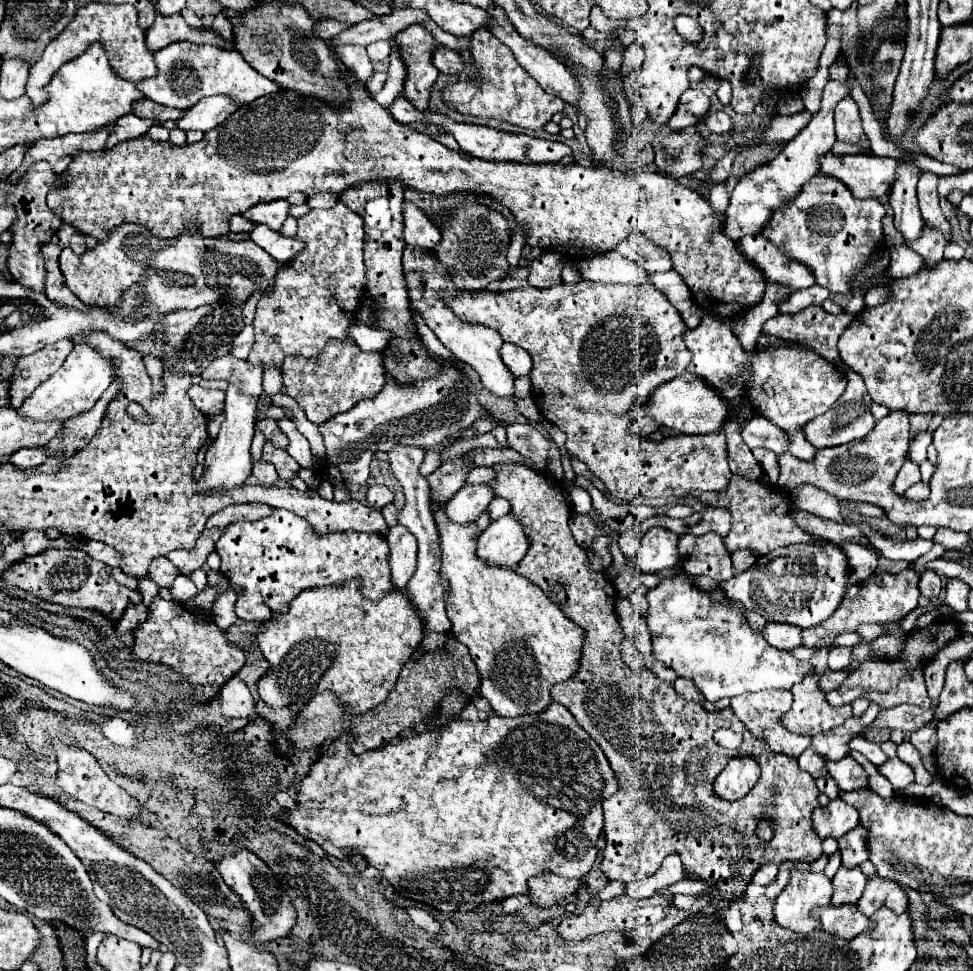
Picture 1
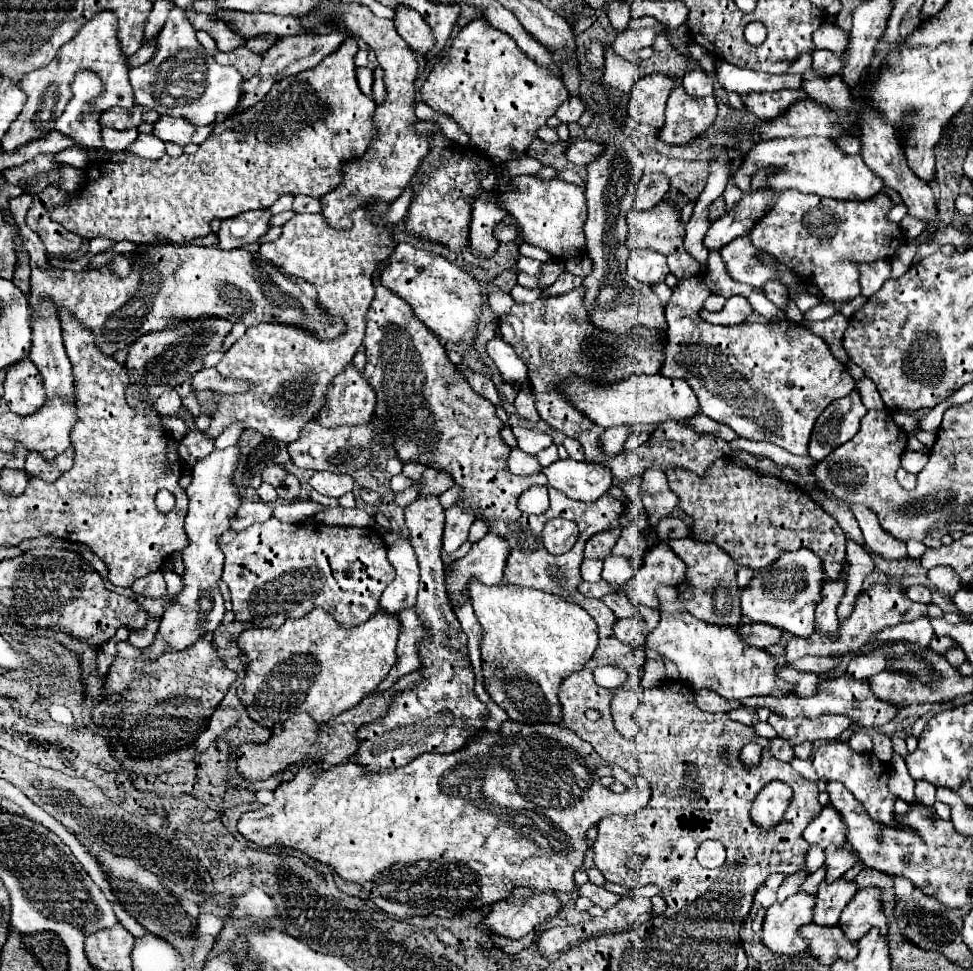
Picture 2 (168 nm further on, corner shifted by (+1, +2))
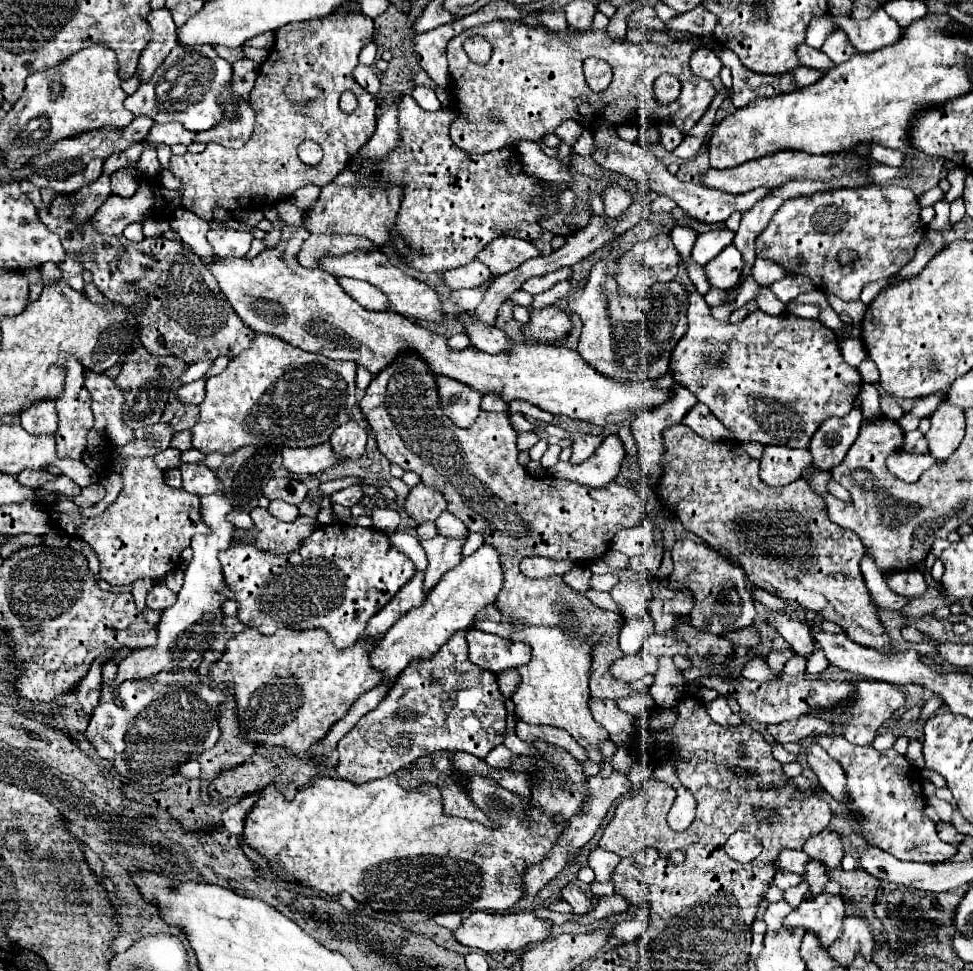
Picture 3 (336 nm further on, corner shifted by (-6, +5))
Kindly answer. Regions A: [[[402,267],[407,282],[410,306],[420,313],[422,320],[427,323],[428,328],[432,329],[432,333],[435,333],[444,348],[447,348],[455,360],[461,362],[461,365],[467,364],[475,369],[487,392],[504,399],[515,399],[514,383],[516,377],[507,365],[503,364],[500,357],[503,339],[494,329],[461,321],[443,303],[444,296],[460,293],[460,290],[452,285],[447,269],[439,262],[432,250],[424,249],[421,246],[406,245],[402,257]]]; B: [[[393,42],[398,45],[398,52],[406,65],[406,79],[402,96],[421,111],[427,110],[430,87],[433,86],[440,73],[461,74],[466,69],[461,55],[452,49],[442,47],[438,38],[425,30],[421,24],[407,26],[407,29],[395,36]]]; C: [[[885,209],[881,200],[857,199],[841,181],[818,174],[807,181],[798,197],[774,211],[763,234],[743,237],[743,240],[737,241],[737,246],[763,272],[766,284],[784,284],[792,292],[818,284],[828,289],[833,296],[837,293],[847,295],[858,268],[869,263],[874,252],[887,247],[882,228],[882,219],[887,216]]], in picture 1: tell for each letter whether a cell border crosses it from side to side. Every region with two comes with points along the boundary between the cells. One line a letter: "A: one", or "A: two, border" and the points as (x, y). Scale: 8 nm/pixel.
A: one
B: two, border (440, 45), (431, 58), (432, 64), (440, 72)
C: two, border (762, 234), (786, 255), (804, 264), (811, 271), (811, 275), (816, 283)

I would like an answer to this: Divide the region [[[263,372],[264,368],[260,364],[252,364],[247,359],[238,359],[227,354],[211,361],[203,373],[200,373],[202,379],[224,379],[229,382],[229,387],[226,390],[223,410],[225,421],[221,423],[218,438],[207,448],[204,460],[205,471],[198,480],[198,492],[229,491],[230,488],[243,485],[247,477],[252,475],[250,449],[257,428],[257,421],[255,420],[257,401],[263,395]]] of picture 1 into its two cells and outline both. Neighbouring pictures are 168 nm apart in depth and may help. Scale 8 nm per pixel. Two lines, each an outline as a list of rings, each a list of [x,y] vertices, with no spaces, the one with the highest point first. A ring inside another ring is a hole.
[[[227,354],[211,361],[200,375],[202,379],[224,379],[229,384],[240,384],[240,389],[248,396],[262,396],[263,372],[264,368],[260,364],[252,364],[247,359],[238,359]]]
[[[229,384],[226,390],[225,421],[221,423],[218,438],[207,448],[205,457],[205,471],[198,480],[198,492],[229,491],[243,485],[247,477],[252,475],[251,443],[257,428],[255,411],[260,396],[248,396],[240,389],[240,384]]]

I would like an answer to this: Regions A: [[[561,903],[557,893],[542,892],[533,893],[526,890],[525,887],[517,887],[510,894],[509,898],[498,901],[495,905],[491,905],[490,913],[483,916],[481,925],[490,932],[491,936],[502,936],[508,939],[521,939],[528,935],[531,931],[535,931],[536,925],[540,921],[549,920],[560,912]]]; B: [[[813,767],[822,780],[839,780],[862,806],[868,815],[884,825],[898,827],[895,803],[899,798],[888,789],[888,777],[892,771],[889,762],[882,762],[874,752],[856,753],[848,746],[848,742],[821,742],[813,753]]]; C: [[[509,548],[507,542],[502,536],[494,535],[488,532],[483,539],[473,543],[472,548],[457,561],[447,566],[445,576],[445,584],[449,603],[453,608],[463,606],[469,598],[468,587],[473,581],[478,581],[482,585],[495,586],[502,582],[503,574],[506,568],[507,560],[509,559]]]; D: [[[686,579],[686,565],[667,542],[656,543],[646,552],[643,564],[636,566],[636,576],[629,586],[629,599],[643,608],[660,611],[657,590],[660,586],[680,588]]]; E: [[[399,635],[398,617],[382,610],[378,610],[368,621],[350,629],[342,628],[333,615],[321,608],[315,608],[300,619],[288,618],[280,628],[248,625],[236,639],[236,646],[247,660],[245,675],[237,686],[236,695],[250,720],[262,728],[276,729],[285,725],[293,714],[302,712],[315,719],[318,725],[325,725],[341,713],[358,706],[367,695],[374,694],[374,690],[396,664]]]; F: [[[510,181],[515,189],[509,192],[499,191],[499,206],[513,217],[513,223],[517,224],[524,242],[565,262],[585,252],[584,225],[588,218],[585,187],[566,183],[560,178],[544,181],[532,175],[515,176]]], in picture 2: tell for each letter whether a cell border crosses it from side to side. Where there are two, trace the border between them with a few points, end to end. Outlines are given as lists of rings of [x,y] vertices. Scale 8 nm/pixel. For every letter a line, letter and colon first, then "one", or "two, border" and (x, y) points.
A: one
B: one
C: one
D: one
E: one
F: one

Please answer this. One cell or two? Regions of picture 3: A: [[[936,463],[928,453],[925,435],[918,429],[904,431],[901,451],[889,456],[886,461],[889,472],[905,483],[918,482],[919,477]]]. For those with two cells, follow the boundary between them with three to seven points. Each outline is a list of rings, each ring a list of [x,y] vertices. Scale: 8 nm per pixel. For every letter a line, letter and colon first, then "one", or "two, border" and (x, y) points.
A: two, border (901, 451), (914, 452), (927, 453)

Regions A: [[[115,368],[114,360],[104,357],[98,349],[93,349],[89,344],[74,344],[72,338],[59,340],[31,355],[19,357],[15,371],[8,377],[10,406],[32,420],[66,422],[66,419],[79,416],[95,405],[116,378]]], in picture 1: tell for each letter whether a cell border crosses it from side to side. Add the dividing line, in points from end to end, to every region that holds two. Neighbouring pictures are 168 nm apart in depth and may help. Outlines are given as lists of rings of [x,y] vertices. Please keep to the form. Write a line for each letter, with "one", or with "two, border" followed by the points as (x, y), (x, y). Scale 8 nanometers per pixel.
A: two, border (74, 344), (60, 367), (46, 378), (22, 402), (18, 409)

